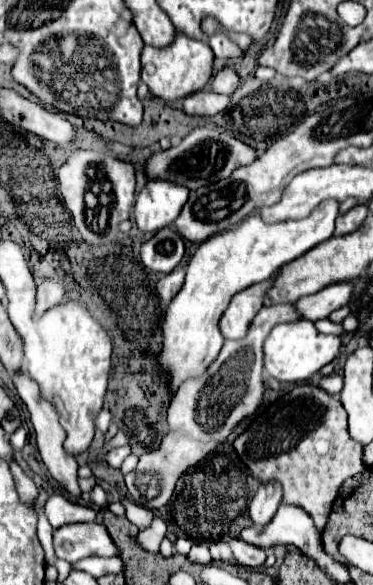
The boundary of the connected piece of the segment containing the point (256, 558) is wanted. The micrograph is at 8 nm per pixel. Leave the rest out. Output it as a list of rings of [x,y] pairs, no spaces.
[[[231,539],[229,547],[233,553],[233,563],[237,563],[237,565],[255,569],[255,567],[261,567],[265,563],[265,551],[245,543],[243,539]]]

